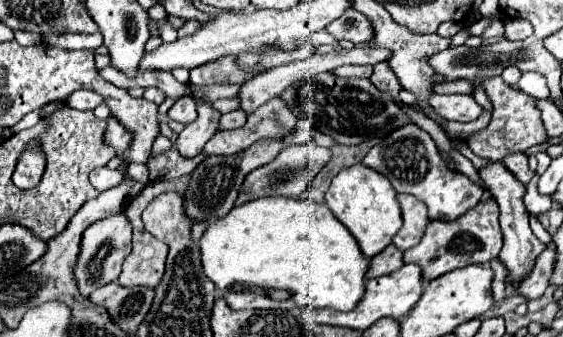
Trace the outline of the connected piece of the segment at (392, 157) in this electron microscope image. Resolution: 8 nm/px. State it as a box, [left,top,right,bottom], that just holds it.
[363,125,483,221]

